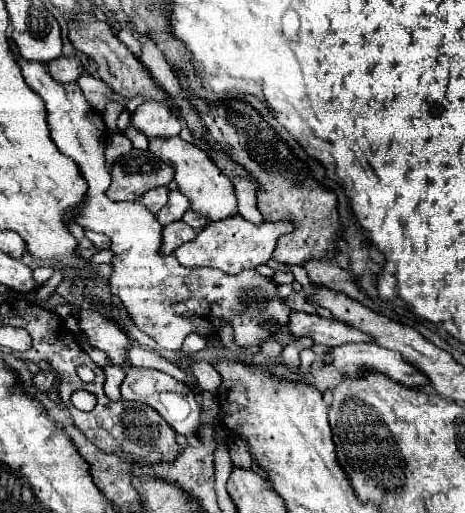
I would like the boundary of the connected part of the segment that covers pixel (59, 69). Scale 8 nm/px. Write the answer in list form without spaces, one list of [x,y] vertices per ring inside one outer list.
[[[60,56],[48,62],[50,74],[54,76],[54,80],[68,84],[68,82],[76,82],[80,78],[80,74],[84,72],[84,66],[80,62],[80,58],[76,56]]]

